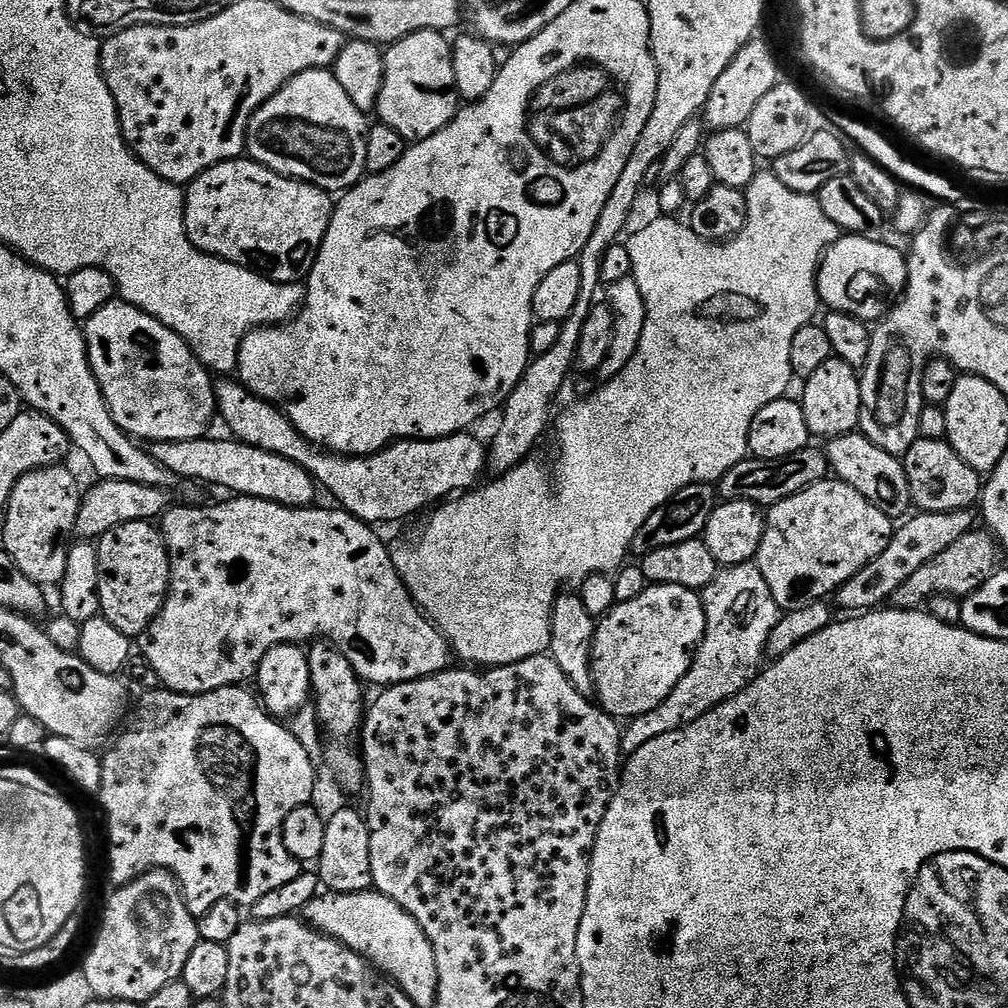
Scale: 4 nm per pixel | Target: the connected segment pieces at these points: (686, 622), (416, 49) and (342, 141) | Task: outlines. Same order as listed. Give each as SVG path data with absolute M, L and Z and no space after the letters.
M654 584L636 598L615 603L608 613L599 618L594 634L592 677L599 707L613 718L631 718L646 714L654 710L654 706L666 702L670 690L674 690L674 686L682 682L686 670L690 670L696 647L702 642L705 630L704 602L695 588Z
M415 32L394 44L387 45L384 52L384 81L382 94L378 94L375 115L379 123L398 130L398 134L402 134L402 138L406 141L425 140L438 134L438 130L445 128L462 107L460 94L454 82L452 44L448 38L442 32Z
M311 68L300 72L286 86L282 86L268 99L248 123L246 152L251 159L274 170L278 174L288 176L291 180L305 180L329 194L343 194L349 188L359 184L365 175L366 138L370 120L365 113L350 102L346 90L338 86L335 71L327 68Z

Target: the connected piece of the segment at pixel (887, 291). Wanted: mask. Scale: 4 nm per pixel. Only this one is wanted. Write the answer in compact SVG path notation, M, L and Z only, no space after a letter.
M844 234L824 253L819 278L820 299L831 311L850 314L867 324L882 320L908 284L905 253L864 234Z

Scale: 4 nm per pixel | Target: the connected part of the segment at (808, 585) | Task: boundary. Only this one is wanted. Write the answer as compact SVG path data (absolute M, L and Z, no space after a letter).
M829 478L767 509L762 546L754 563L762 570L762 578L766 578L770 594L774 594L774 602L778 602L784 612L793 612L815 600L831 597L836 589L854 578L858 570L874 562L874 558L878 558L878 554L890 546L893 531L893 517L882 514L882 510L858 494L854 486Z

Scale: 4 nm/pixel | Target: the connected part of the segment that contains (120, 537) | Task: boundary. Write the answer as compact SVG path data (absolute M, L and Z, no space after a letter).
M146 520L126 522L100 537L96 549L101 613L129 638L145 635L168 597L170 558L164 535L155 523Z

